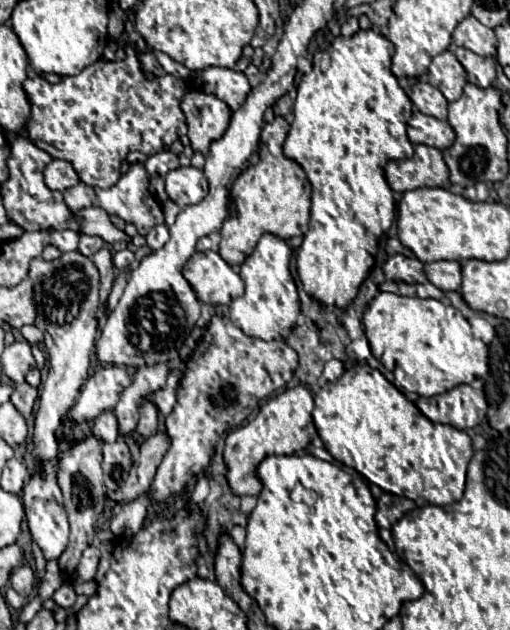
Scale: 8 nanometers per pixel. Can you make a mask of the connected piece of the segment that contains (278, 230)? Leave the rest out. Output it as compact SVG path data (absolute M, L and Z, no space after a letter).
M276 117L272 123L262 127L258 151L260 161L246 167L230 189L230 215L220 229L220 255L230 265L240 265L250 255L250 251L254 251L258 239L264 233L272 233L280 239L290 239L308 231L310 181L304 169L282 153L282 143L288 135L288 129L290 125L284 117Z

